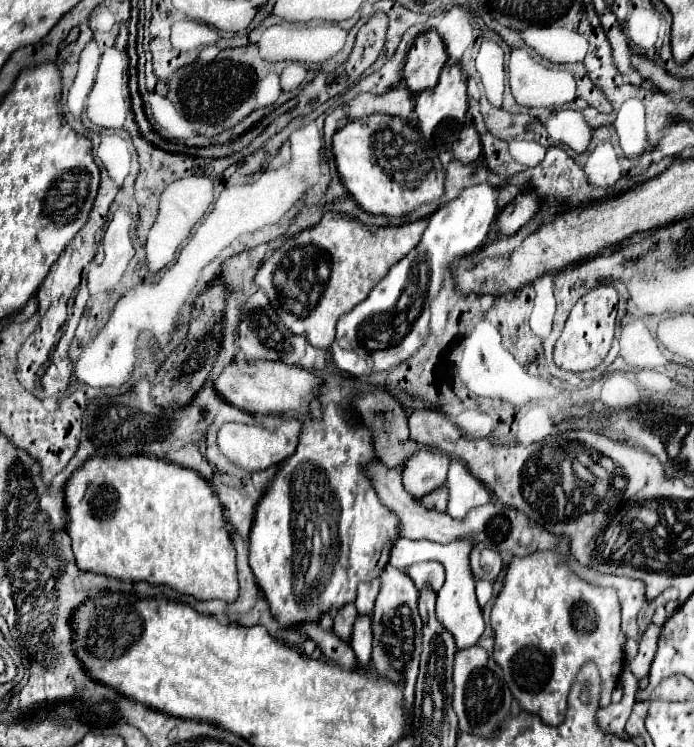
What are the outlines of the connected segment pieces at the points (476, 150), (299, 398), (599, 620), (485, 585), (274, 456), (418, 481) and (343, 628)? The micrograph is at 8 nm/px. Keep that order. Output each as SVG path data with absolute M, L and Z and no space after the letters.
M466 125L460 133L460 139L454 143L452 147L452 153L458 161L462 163L472 163L476 159L480 159L480 153L482 153L482 145L480 145L480 137L478 137L478 131L474 129L474 125Z
M234 359L228 363L218 379L214 381L216 393L230 405L250 411L250 413L266 413L266 415L276 415L276 413L304 413L306 407L310 405L312 399L318 395L318 387L322 381L314 377L308 369L296 367L296 365L286 365L282 361L240 361Z
M562 539L558 549L512 557L506 567L504 587L490 613L496 637L492 659L500 665L520 709L538 715L546 725L564 721L570 687L588 661L596 663L600 671L604 697L612 693L622 671L622 647L626 643L620 629L616 591L580 579L568 565L570 539Z
M478 581L476 583L476 597L478 597L478 605L484 607L488 603L488 599L492 597L492 583L490 581Z
M282 417L282 423L276 429L268 429L262 425L246 425L246 423L226 423L220 427L216 443L220 453L236 467L244 471L264 471L272 465L278 465L286 457L290 457L296 451L298 435L302 429L302 423L298 417Z
M420 445L420 451L412 455L404 465L404 487L416 499L444 485L448 473L448 457L440 451Z
M348 603L348 605L344 605L344 607L336 613L336 617L334 617L334 627L332 627L332 629L334 629L334 633L336 633L338 637L342 637L344 641L350 639L352 623L354 623L356 615L358 615L358 611L356 611L354 603Z

